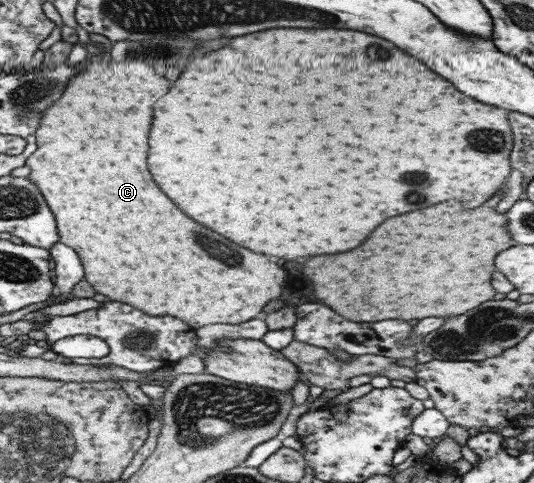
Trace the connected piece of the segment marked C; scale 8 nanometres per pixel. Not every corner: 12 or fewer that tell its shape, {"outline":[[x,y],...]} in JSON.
{"outline":[[84,61],[27,178],[96,293],[194,330],[286,273],[146,171],[150,63]]}

